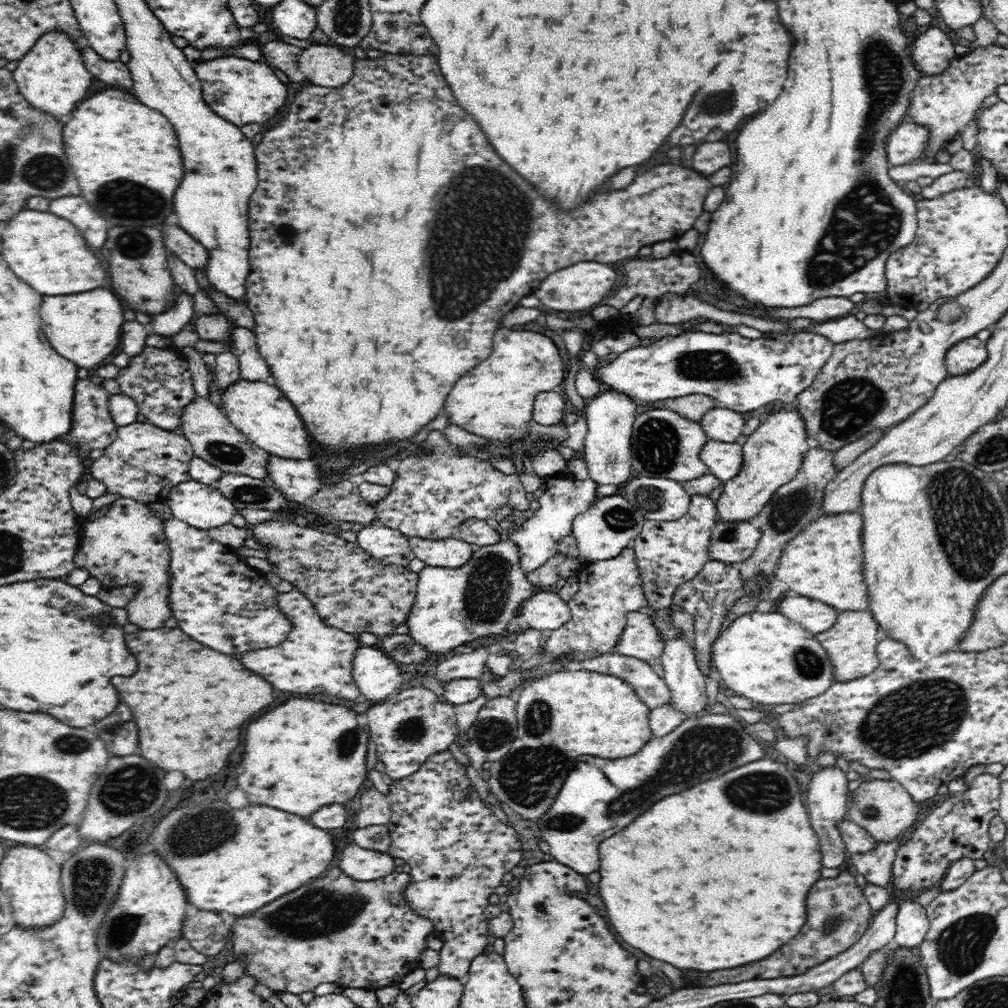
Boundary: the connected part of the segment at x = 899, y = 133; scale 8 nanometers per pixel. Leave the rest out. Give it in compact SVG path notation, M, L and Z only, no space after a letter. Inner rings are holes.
M904 121L890 132L886 142L888 162L893 166L912 164L924 157L928 127Z

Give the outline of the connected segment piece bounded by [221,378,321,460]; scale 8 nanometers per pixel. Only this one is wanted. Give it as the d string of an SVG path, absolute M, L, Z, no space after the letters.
M240 378L230 385L221 397L222 410L230 422L242 431L252 444L267 450L270 455L294 460L318 460L321 457L321 446L313 442L301 414L277 385Z

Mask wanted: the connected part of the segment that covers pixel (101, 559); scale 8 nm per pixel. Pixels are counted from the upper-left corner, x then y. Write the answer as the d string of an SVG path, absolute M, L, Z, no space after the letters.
M121 497L112 502L106 516L92 516L82 522L83 538L75 556L75 565L86 568L91 577L102 583L102 588L131 586L135 594L125 609L129 622L146 630L161 629L173 617L169 601L172 550L168 545L166 527L156 518L148 504Z

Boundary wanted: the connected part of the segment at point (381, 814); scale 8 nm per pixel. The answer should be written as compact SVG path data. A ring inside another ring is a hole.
M371 786L360 796L360 812L358 812L357 828L374 825L387 825L391 817L391 801Z

